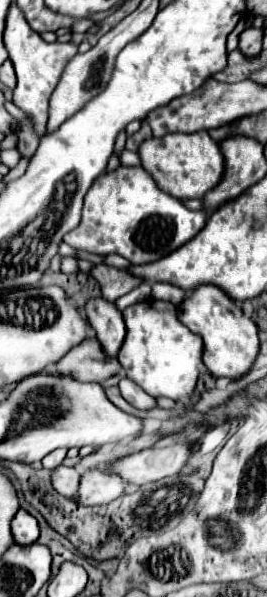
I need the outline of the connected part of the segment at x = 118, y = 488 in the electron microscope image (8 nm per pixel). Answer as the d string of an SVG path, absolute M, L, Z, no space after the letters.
M90 470L82 474L80 480L80 504L82 506L100 506L108 504L124 494L128 484L108 470Z

